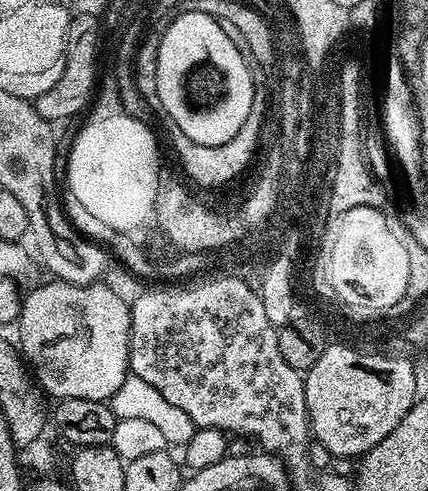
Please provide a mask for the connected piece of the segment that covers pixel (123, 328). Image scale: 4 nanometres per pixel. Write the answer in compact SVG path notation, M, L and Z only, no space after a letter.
M51 279L50 284L39 283L33 287L23 299L22 313L18 315L16 330L18 330L17 343L25 362L32 369L34 380L47 397L55 401L64 398L92 398L93 400L104 400L110 402L118 390L124 386L128 373L130 372L130 304L122 301L106 282L95 282L92 284L69 284L63 280Z

